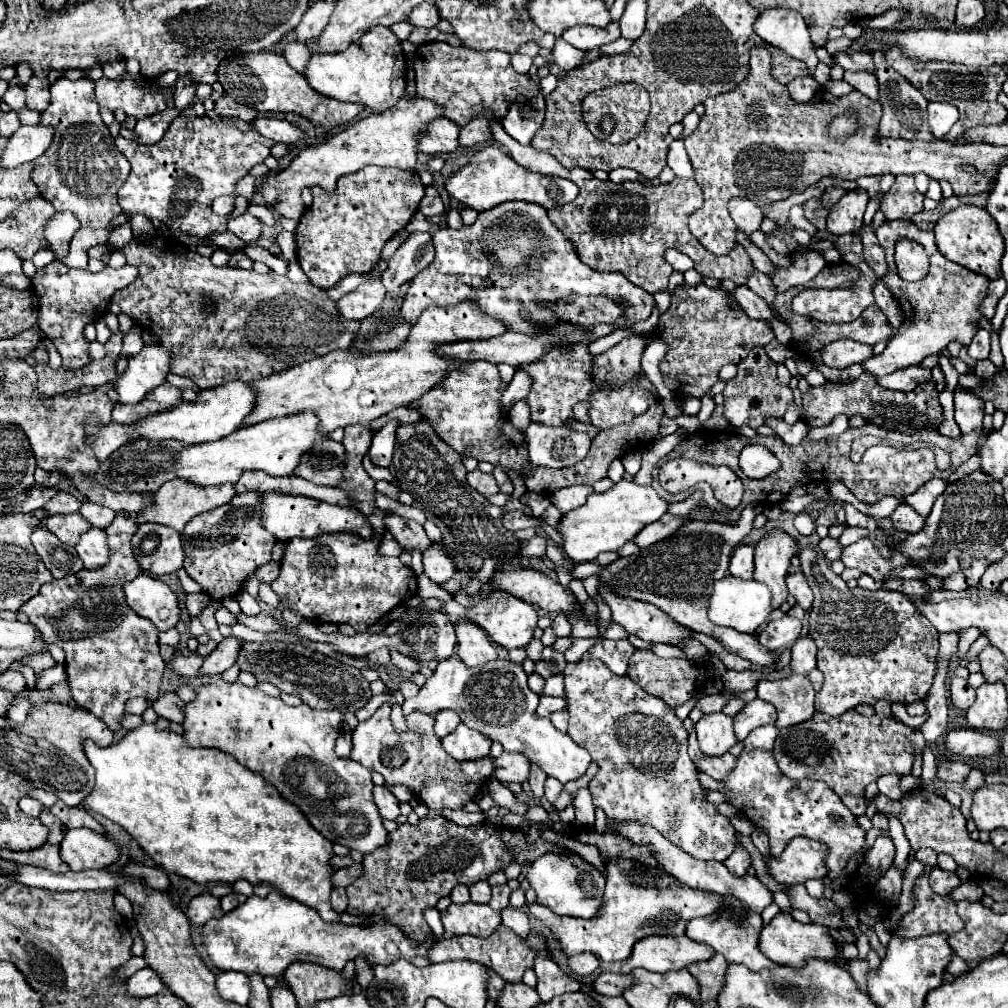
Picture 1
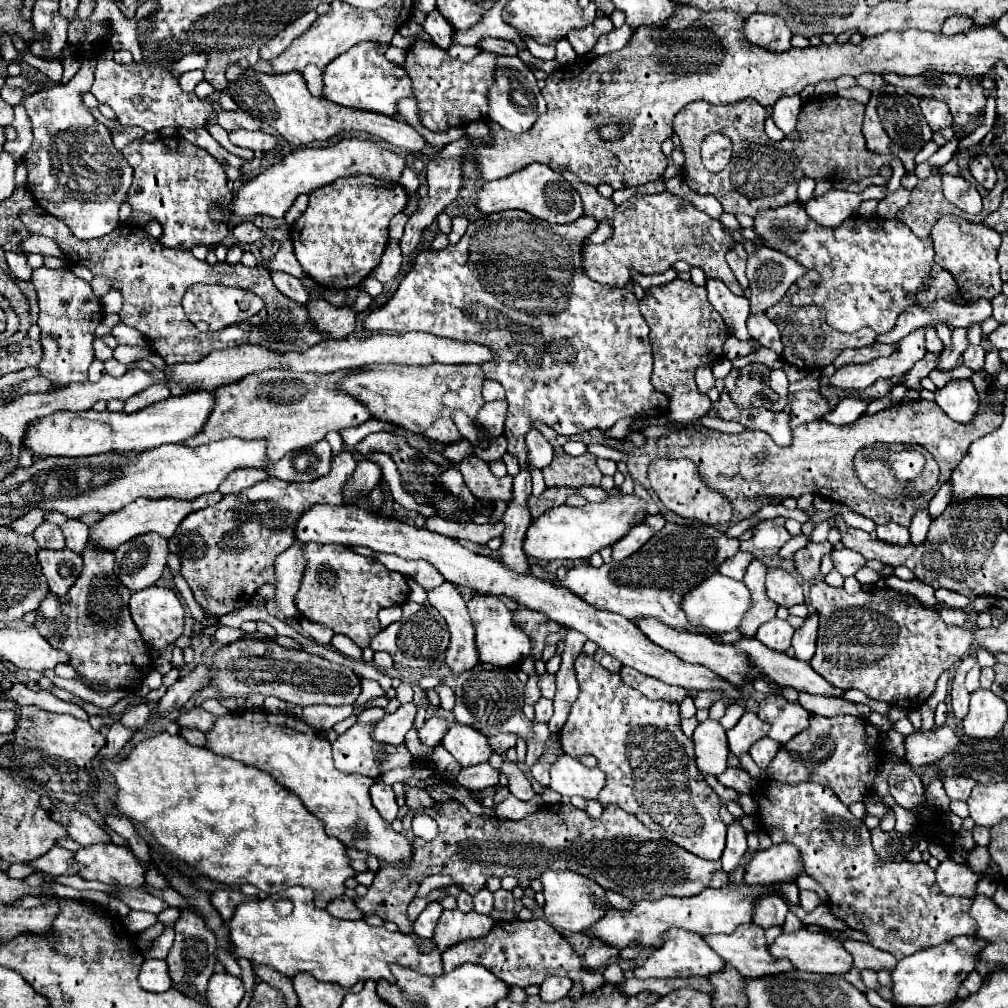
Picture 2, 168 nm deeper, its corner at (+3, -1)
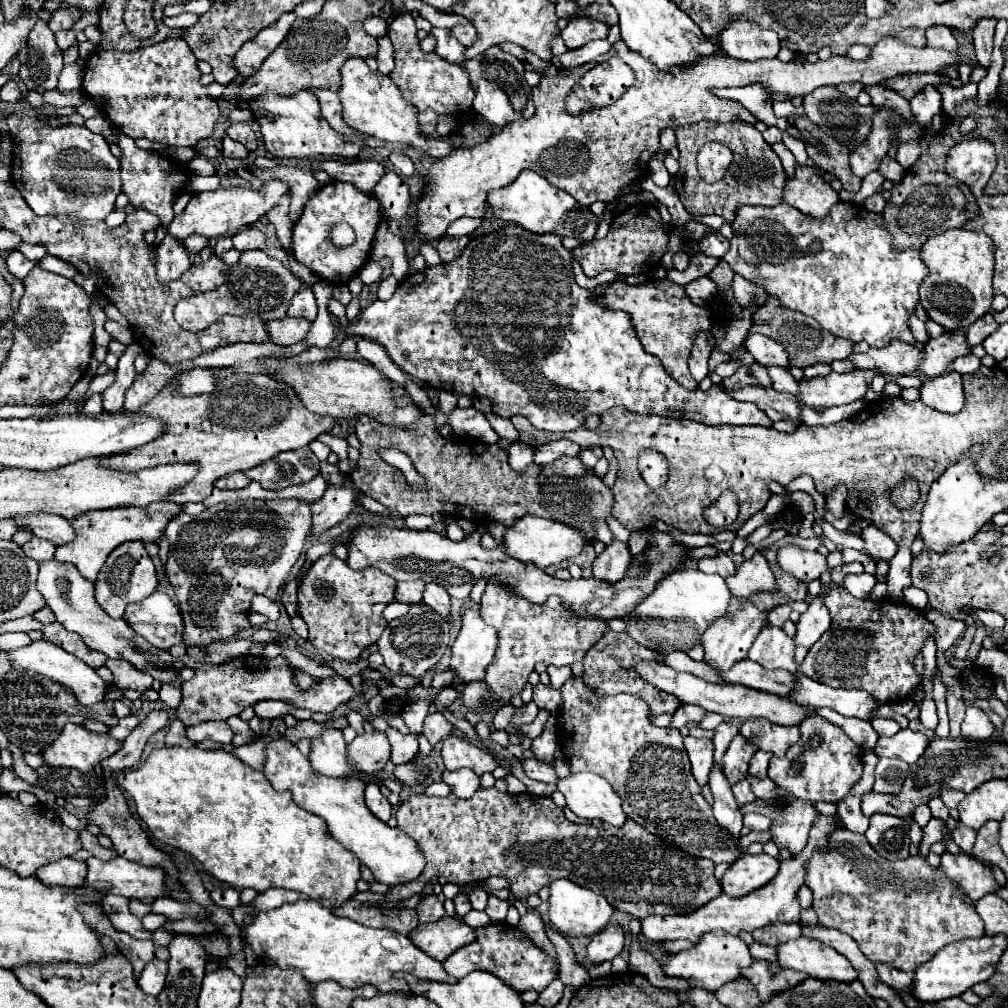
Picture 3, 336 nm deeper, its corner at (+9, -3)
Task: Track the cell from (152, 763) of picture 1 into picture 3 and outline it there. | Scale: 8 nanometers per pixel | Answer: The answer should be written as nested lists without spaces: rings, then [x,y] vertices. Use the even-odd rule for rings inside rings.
[[[162,746],[142,766],[120,772],[116,780],[134,798],[136,814],[146,822],[158,842],[188,852],[202,862],[210,876],[232,888],[254,888],[256,892],[270,888],[296,890],[314,900],[330,900],[332,906],[340,906],[356,892],[360,860],[328,834],[320,816],[302,810],[294,802],[292,792],[276,792],[262,772],[250,768],[230,752]]]

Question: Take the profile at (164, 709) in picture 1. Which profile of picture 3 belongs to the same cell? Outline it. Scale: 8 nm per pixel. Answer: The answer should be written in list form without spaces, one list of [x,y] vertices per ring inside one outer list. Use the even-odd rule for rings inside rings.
[[[202,722],[186,728],[186,736],[192,742],[198,740],[214,740],[218,744],[230,744],[232,742],[232,730],[228,728],[226,722]]]

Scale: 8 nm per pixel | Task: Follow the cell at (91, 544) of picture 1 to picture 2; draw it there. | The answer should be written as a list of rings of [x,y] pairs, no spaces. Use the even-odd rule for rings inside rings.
[[[76,520],[76,522],[64,522],[60,526],[60,530],[62,530],[64,538],[66,538],[66,548],[70,548],[76,554],[82,554],[84,546],[88,542],[88,534],[90,534],[88,526],[84,522]]]

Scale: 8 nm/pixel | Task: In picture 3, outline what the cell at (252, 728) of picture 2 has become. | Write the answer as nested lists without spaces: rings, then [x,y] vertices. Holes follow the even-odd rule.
[[[284,738],[270,740],[264,748],[266,762],[264,762],[264,776],[276,790],[290,790],[294,800],[308,812],[326,820],[328,832],[344,844],[350,852],[358,856],[362,864],[366,864],[374,878],[382,884],[404,884],[422,872],[426,860],[418,850],[416,842],[406,836],[398,828],[390,828],[386,822],[378,820],[364,804],[364,788],[366,784],[358,778],[326,778],[316,774],[310,768],[310,760],[290,742]]]

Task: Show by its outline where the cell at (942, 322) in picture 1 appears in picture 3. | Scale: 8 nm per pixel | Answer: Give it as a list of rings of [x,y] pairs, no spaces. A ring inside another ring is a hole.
[[[850,370],[844,374],[830,372],[824,378],[812,378],[800,382],[800,394],[796,396],[800,404],[806,406],[840,406],[864,398],[874,376],[882,372],[874,370]]]

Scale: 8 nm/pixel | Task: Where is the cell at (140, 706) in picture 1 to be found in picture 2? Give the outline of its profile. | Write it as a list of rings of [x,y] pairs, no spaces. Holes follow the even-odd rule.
[[[140,704],[138,708],[134,708],[134,710],[126,712],[126,714],[122,716],[122,720],[120,720],[120,722],[122,722],[126,728],[132,728],[132,730],[136,730],[136,728],[140,728],[142,724],[146,724],[148,716],[150,716],[150,710],[148,710],[148,706],[146,706],[146,704]]]

